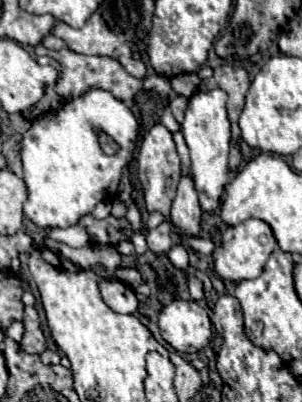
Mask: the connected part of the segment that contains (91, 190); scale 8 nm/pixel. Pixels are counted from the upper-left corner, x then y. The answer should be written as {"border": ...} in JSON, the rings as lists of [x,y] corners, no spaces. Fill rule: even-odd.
{"border":[[[91,89],[81,97],[69,99],[63,109],[35,119],[31,129],[23,133],[21,143],[23,181],[29,191],[29,199],[23,205],[25,215],[41,229],[67,229],[77,225],[83,215],[93,213],[97,203],[117,199],[117,187],[123,169],[133,161],[137,139],[139,123],[133,111],[109,91],[101,89]],[[97,129],[103,129],[115,139],[119,153],[103,153],[97,141]]]}

